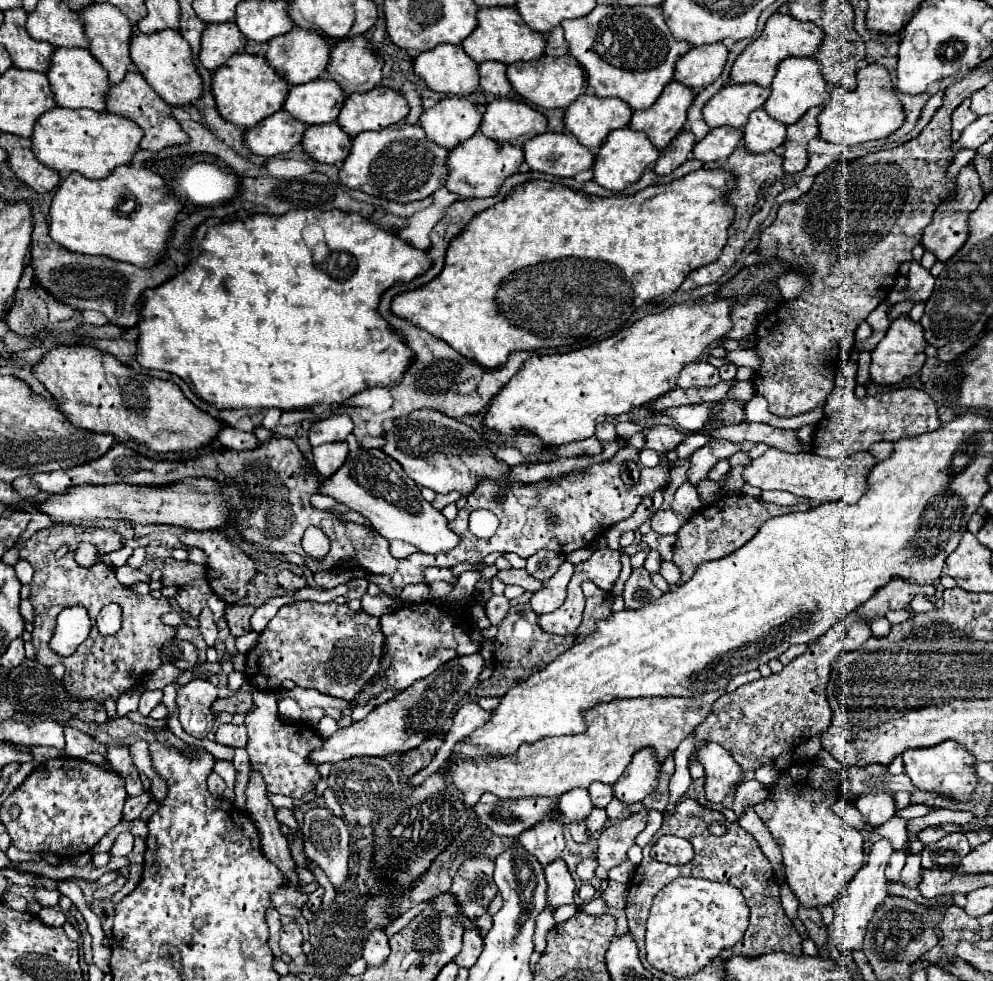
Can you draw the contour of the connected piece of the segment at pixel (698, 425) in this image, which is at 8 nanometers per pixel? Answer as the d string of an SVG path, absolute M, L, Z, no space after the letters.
M709 403L689 405L689 407L679 407L679 409L667 409L663 415L671 417L681 429L699 431L705 427L707 419L711 417L711 409L709 409Z

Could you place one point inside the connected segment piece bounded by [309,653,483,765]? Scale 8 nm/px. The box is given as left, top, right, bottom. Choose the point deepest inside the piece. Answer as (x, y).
(403, 723)

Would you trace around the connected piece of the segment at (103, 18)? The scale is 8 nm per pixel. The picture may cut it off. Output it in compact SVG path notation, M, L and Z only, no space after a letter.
M93 3L87 9L81 9L81 17L85 21L85 33L91 41L91 55L107 69L109 73L109 81L111 83L121 83L125 73L131 69L133 61L129 57L129 43L133 37L133 23L125 17L125 13L121 13L117 7L109 5L109 3Z

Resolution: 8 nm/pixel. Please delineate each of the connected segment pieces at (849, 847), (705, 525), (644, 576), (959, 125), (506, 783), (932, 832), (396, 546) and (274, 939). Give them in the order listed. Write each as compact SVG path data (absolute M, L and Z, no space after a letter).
M801 761L783 771L771 787L771 795L761 805L755 805L755 813L783 853L785 881L801 907L837 903L841 893L845 893L845 885L849 885L857 869L865 863L861 831L843 823L833 811L839 799L837 789L839 783L829 777L829 769L813 761Z
M735 495L735 497L723 497L715 501L713 505L705 507L703 511L695 513L689 523L681 527L677 533L677 541L673 545L673 563L681 569L681 583L689 581L699 567L701 561L713 561L727 557L729 553L737 551L741 545L745 545L757 531L759 527L777 515L787 515L795 511L807 511L811 505L809 503L797 503L793 507L779 507L773 503L767 503L757 497L747 497L747 495Z
M643 567L633 569L631 577L625 581L623 599L625 599L627 609L641 609L643 605L659 599L661 595L663 593L653 585L649 573Z
M965 99L965 101L953 111L953 129L951 129L951 139L957 141L957 137L961 137L963 129L965 129L973 119L977 119L977 115L971 113L971 109L969 109L969 99Z
M758 669L741 673L729 681L729 685L717 693L705 693L697 697L639 697L619 699L597 705L585 713L587 731L581 735L547 737L533 745L521 745L511 757L489 757L485 761L461 761L453 765L447 779L457 785L465 795L465 805L473 809L483 793L493 793L501 799L519 797L559 797L571 789L589 789L593 781L615 785L633 755L639 749L651 747L657 761L663 763L675 753L679 743L713 711L713 703L745 683L761 678Z
M949 823L949 825L941 825L941 827L927 827L927 829L923 829L917 837L919 837L919 841L923 843L923 845L929 845L929 843L935 843L935 841L939 841L941 837L945 837L945 835L949 835L949 833L955 833L955 831L961 831L961 827L959 825L953 825L953 823Z
M393 541L391 543L391 555L397 557L397 559L405 559L409 557L411 553L417 553L419 549L415 545L409 545L409 543L403 543L403 541Z
M271 905L267 909L267 925L269 925L269 947L273 949L273 955L279 959L281 957L281 947L279 947L279 929L281 929L281 923L279 923L279 913L277 909Z

